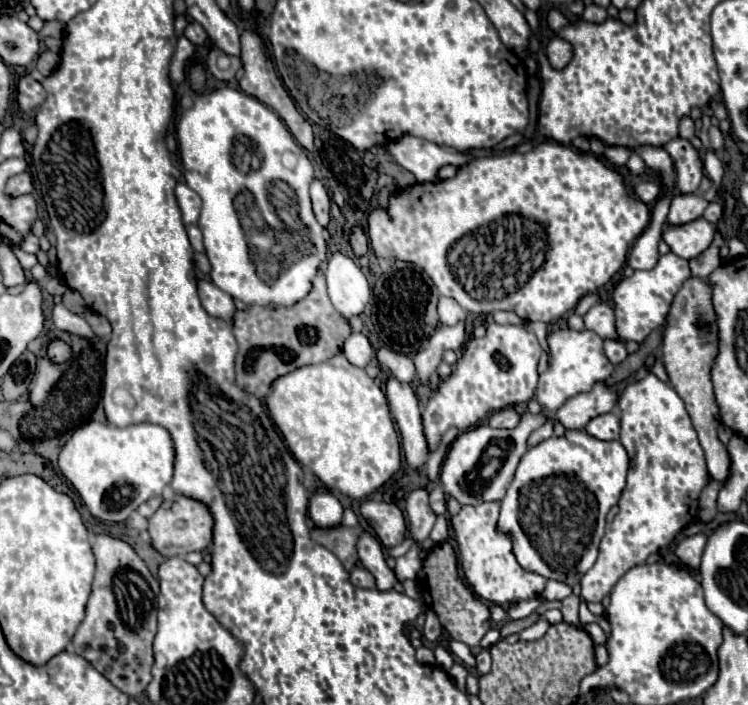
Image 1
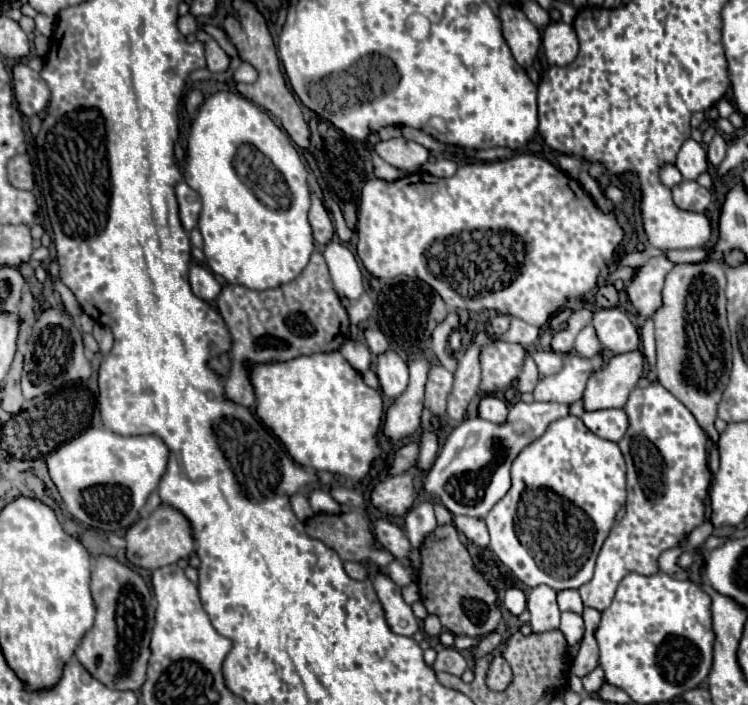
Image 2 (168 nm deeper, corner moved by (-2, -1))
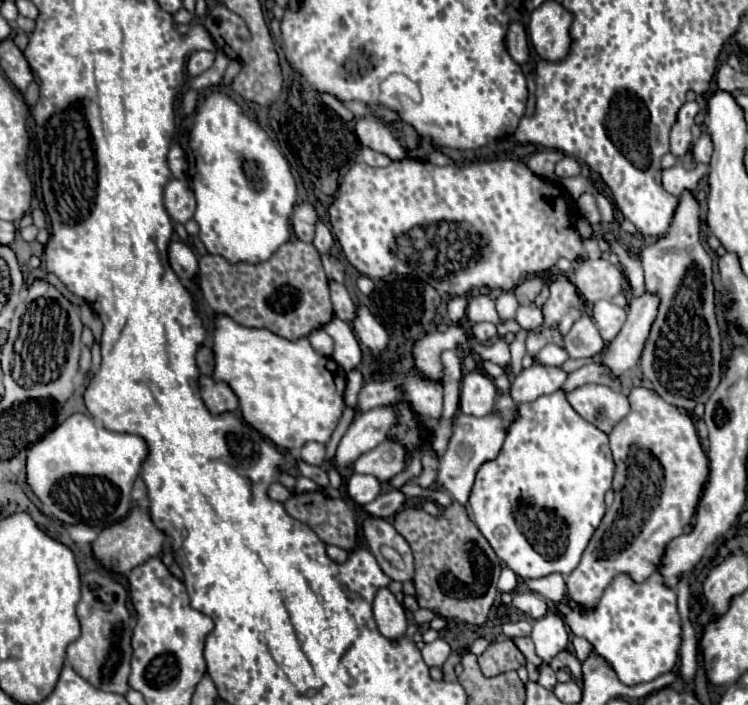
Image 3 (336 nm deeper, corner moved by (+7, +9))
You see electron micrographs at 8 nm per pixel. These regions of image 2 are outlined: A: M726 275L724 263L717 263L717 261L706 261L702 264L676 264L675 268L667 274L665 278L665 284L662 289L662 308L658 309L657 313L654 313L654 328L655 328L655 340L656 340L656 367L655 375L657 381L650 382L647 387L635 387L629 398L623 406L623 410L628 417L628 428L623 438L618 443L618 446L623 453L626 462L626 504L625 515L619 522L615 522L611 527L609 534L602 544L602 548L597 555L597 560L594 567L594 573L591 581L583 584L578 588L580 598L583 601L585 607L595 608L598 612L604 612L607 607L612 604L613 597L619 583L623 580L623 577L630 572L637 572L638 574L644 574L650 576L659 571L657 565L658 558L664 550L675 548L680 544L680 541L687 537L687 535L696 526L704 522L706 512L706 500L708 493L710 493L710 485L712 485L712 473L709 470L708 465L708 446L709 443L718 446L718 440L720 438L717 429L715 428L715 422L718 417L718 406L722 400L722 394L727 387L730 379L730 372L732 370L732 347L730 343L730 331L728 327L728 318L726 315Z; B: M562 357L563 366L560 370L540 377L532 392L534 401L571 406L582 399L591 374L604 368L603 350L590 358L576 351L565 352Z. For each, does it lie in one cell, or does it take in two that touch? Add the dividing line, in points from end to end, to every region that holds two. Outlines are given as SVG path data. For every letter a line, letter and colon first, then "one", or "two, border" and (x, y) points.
A: two, border (657, 381), (666, 387), (686, 407), (709, 442)
B: one

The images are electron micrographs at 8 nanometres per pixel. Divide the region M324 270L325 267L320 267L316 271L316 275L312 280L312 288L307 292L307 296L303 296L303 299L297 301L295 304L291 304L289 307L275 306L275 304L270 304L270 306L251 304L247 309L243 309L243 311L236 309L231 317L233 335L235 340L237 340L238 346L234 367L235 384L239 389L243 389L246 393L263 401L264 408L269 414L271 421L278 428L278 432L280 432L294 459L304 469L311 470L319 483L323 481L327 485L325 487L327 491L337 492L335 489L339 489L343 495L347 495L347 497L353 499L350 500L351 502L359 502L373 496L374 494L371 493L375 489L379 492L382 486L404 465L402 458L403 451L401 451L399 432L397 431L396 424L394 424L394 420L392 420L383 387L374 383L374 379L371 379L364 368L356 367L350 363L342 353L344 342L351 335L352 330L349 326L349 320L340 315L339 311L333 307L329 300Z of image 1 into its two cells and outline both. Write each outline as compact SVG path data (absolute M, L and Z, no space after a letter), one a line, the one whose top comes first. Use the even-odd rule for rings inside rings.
M320 267L316 271L312 288L307 292L307 296L303 296L303 299L289 307L275 306L275 304L270 304L270 306L251 304L247 309L243 311L236 309L233 313L231 324L238 346L234 367L235 384L239 389L263 401L271 392L271 385L275 379L287 375L298 367L323 363L342 352L344 342L351 335L352 330L349 320L340 315L329 300L324 270L325 267Z
M342 352L331 357L331 359L327 359L327 361L323 363L304 365L303 367L298 367L294 371L287 373L287 375L275 379L271 385L271 392L269 392L269 395L263 400L263 404L271 421L274 422L274 425L278 428L278 432L280 432L294 459L296 459L304 469L311 470L319 483L323 481L323 483L327 485L327 487L325 487L327 491L337 492L335 489L339 489L343 495L347 495L347 497L353 499L350 500L351 502L359 502L373 496L374 494L371 493L373 493L375 489L379 492L382 486L404 465L399 432L397 431L396 424L394 424L394 420L392 420L383 387L374 383L374 379L371 379L364 368L356 367L350 363Z

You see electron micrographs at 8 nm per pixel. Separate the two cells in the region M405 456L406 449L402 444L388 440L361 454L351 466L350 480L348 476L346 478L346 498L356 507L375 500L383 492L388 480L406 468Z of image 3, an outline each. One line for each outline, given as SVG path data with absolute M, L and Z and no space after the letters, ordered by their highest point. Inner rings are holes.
M385 440L373 450L361 454L351 466L351 472L374 476L384 487L390 478L406 468L405 456L406 449L402 444Z
M350 472L349 475L350 480L347 476L344 490L348 488L348 495L345 494L345 496L354 506L359 507L363 504L369 504L383 492L381 482L378 482L374 476L353 472Z

